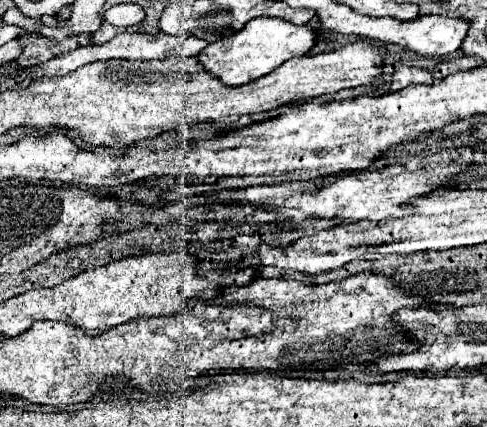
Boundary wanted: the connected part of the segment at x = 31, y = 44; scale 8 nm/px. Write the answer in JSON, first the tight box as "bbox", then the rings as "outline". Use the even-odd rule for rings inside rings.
{"bbox":[17,34,79,68],"outline":[[[23,34],[21,38],[21,56],[17,58],[17,64],[27,68],[27,66],[37,66],[37,64],[43,64],[45,60],[51,60],[63,52],[69,52],[69,50],[75,50],[79,46],[77,42],[77,36],[71,36],[71,38],[65,38],[65,40],[49,40],[49,38],[43,38],[41,34]]]}

